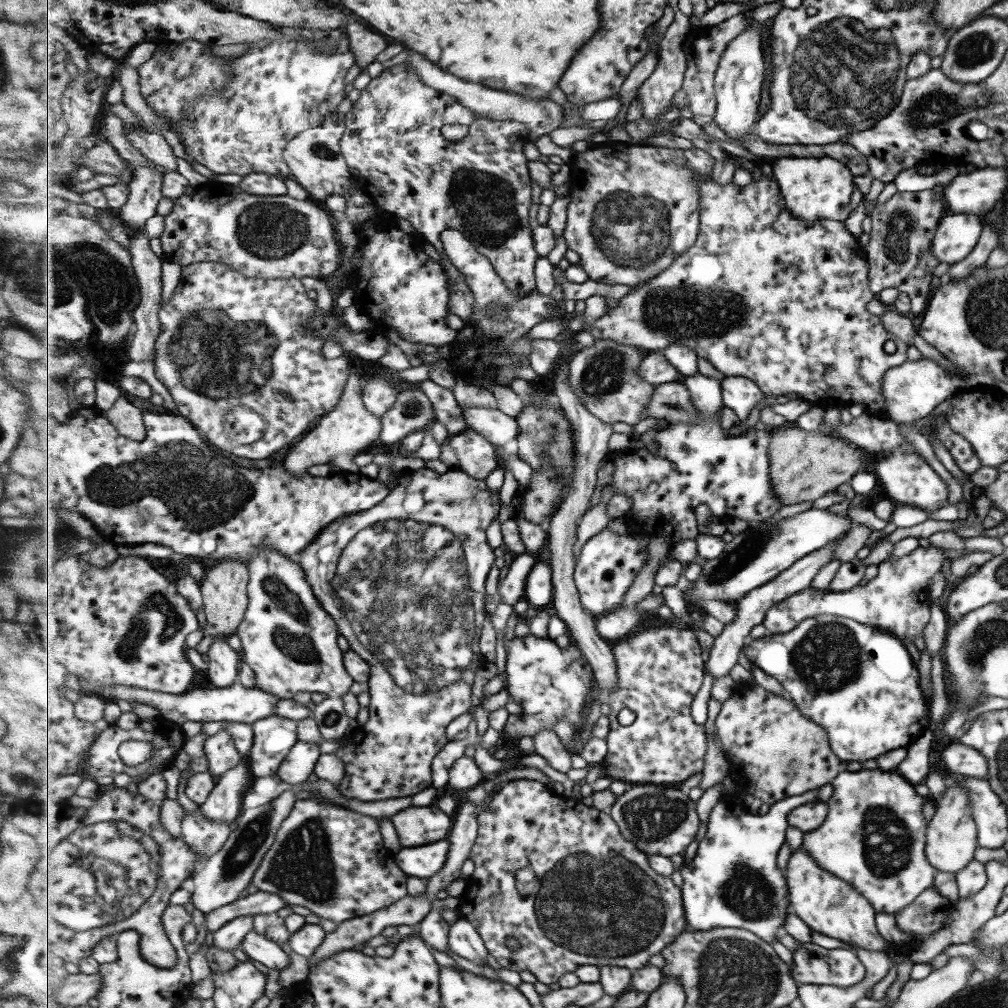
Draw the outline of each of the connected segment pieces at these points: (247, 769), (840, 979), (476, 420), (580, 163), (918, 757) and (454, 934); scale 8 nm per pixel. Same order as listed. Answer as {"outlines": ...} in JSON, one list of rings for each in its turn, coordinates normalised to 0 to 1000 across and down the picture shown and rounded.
{"outlines":[[[[246,751],[228,767],[218,770],[212,786],[198,800],[204,811],[214,816],[234,815],[241,808],[243,788],[252,778],[252,771]]],[[[806,935],[793,936],[789,950],[787,969],[794,979],[799,976],[822,976],[841,980],[858,970],[857,953],[847,942],[823,942]]],[[[464,405],[458,406],[464,426],[472,426],[495,444],[515,437],[517,423],[515,417],[502,411],[498,406]]],[[[601,141],[571,151],[565,164],[567,202],[561,237],[564,247],[574,251],[576,262],[586,277],[609,284],[644,281],[666,266],[681,249],[685,249],[692,241],[696,223],[697,190],[689,178],[689,171],[705,177],[710,162],[704,151],[690,146],[679,149],[647,143]]],[[[917,724],[915,730],[899,742],[901,750],[893,756],[888,765],[907,779],[917,776],[923,766],[923,745],[926,734],[925,724]]],[[[454,910],[447,918],[447,941],[456,948],[474,955],[484,955],[486,943],[473,919],[464,911]]]]}

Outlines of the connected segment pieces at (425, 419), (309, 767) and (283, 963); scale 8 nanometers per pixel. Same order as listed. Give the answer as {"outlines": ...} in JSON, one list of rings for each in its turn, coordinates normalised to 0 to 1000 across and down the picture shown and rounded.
{"outlines":[[[[408,385],[398,387],[393,401],[389,404],[387,409],[384,409],[380,416],[380,428],[378,431],[378,438],[389,442],[400,438],[408,431],[415,428],[421,428],[433,415],[433,405],[429,401],[429,397],[425,395],[425,391],[421,387],[410,387]]],[[[299,736],[291,743],[283,758],[278,762],[277,769],[288,780],[306,776],[308,770],[313,766],[313,760],[319,749],[317,738]]],[[[253,923],[244,930],[240,941],[247,951],[255,952],[268,961],[278,961],[279,964],[290,956],[288,946],[283,940],[280,940],[279,937]]]]}

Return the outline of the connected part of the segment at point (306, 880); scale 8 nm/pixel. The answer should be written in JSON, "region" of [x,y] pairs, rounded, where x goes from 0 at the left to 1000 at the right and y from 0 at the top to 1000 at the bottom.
{"region":[[[312,783],[308,784],[308,787],[308,792],[297,794],[294,797],[290,809],[284,813],[284,815],[282,815],[282,818],[280,818],[280,822],[278,822],[278,826],[276,826],[276,830],[274,830],[272,839],[266,844],[260,859],[256,862],[254,869],[251,871],[253,879],[256,880],[258,884],[280,888],[290,898],[304,899],[304,901],[307,901],[313,908],[317,909],[318,912],[329,913],[336,918],[337,916],[349,913],[356,909],[371,907],[371,905],[375,905],[375,903],[385,901],[386,899],[393,897],[396,893],[407,889],[407,867],[404,866],[397,857],[394,857],[393,848],[386,843],[379,826],[379,814],[388,813],[363,810],[363,808],[357,808],[357,806],[352,806],[351,804],[334,799],[333,797],[325,796],[319,786],[315,786]]]}

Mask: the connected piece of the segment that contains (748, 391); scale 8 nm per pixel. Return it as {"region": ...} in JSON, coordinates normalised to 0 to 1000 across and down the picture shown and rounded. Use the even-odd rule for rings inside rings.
{"region":[[[720,373],[717,381],[719,403],[727,406],[736,417],[742,415],[752,399],[761,394],[754,382],[741,373]]]}

